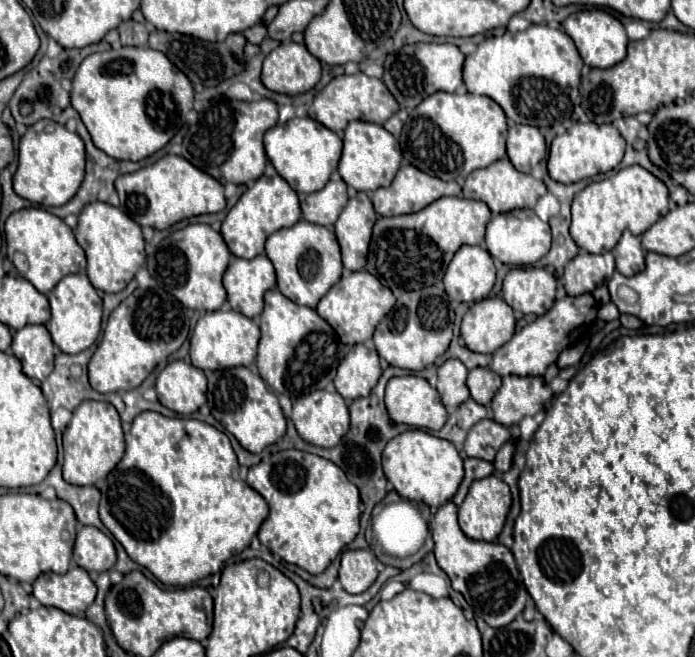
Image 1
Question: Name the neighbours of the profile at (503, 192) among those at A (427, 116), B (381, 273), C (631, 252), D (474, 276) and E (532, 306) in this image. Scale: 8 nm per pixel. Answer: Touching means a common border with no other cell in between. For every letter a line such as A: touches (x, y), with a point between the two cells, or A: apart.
A: touches (485, 166)
B: touches (480, 201)
C: apart
D: apart
E: apart

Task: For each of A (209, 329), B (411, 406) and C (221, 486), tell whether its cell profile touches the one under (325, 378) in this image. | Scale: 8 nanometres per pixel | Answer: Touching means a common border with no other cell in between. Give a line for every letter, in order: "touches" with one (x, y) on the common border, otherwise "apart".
A: touches (258, 342)
B: apart
C: apart

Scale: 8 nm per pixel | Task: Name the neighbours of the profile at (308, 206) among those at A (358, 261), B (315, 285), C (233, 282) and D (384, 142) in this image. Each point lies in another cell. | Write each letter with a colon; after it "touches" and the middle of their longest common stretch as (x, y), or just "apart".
A: touches (341, 211)
B: touches (317, 223)
C: apart
D: touches (344, 181)

